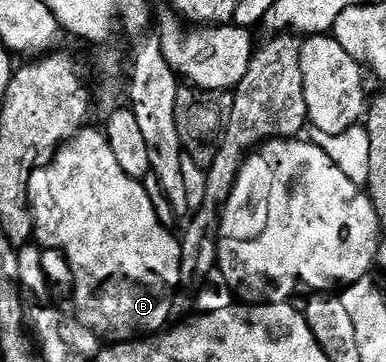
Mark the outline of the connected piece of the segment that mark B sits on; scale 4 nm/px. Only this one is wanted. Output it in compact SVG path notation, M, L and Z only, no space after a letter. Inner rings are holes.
M83 129L58 148L49 160L46 183L50 186L50 203L54 206L54 224L46 239L66 254L74 274L76 318L103 340L134 341L161 332L171 322L172 301L181 281L179 236L165 227L163 216L152 205L145 182L128 177L112 154L101 130Z

